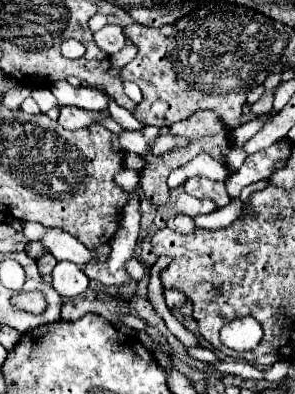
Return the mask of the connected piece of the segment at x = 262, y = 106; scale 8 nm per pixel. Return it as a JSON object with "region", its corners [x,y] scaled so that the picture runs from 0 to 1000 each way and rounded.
{"region":[[[925,231],[892,236],[892,246],[864,266],[851,266],[851,287],[858,292],[892,292],[892,287],[919,282],[919,272],[925,272]]]}

